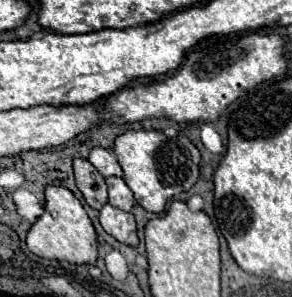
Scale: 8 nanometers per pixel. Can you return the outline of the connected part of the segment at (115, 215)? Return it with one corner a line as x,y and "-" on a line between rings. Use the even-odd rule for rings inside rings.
105,204
101,208
101,226
107,234
111,234
113,238
117,238
123,244
129,246
137,246
139,244
139,236
137,236
137,224
135,224
135,216
131,212
119,210
111,204

